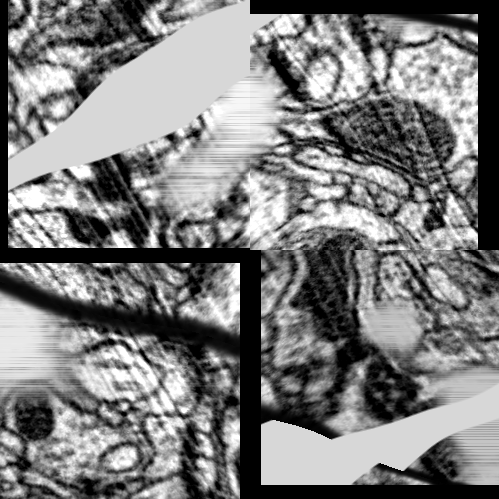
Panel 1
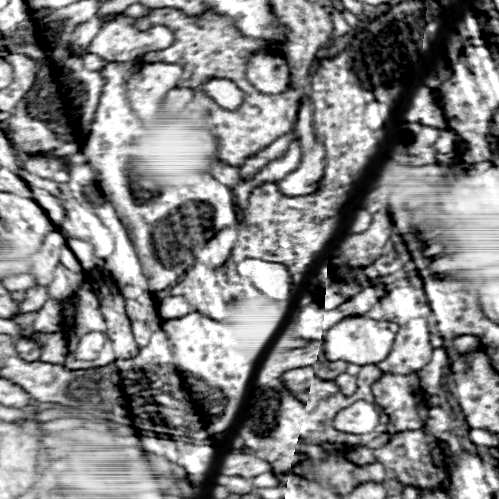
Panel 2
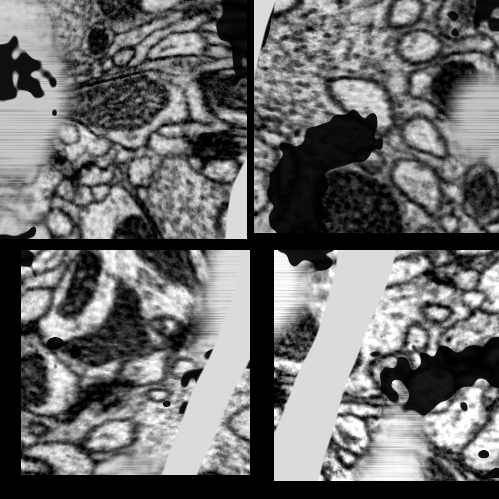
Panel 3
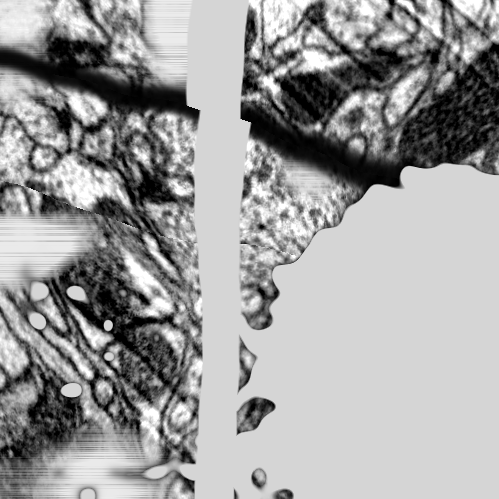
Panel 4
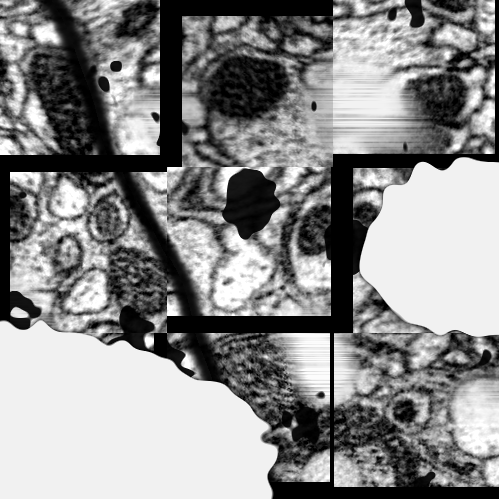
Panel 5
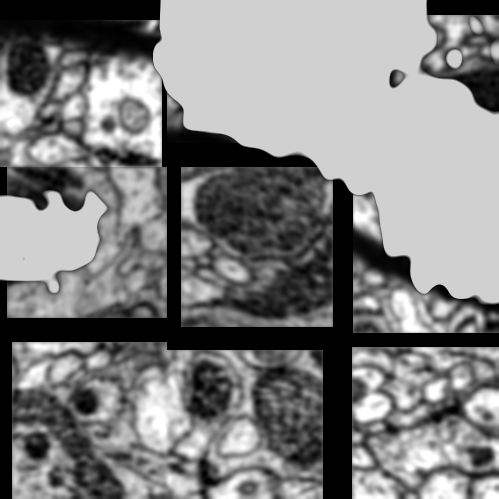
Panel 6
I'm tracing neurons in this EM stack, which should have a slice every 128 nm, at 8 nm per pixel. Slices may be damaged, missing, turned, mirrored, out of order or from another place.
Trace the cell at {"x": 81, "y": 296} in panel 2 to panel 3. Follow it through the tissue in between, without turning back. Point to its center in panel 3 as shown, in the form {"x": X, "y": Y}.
{"x": 87, "y": 150}

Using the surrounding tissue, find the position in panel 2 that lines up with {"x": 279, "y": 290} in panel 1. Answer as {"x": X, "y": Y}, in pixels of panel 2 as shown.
{"x": 14, "y": 95}

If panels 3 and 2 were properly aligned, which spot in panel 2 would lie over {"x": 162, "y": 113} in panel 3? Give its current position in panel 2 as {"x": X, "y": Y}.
{"x": 206, "y": 387}

